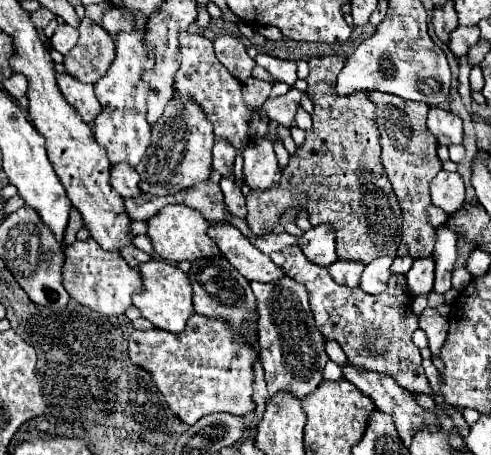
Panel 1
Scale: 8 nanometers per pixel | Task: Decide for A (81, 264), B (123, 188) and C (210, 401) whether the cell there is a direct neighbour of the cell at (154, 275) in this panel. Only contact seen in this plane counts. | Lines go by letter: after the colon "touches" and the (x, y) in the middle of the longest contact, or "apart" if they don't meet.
A: touches (141, 283)
B: apart
C: touches (172, 331)

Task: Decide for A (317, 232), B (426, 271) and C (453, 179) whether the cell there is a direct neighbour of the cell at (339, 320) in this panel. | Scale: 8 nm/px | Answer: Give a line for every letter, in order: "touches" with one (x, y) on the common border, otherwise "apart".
A: touches (308, 259)
B: touches (408, 287)
C: apart

